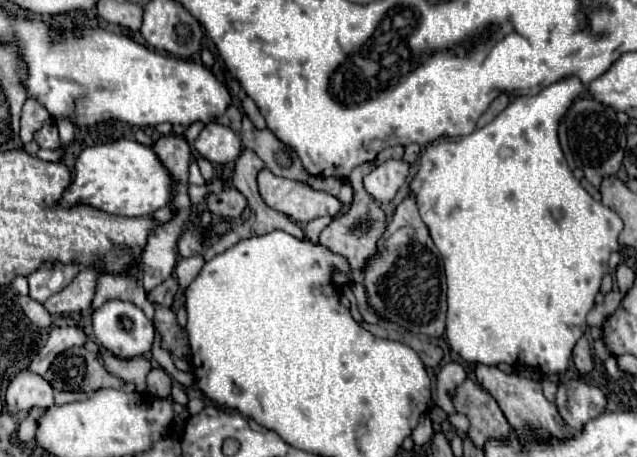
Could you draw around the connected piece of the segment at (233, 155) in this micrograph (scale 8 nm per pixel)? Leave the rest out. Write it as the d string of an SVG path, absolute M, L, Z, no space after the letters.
M208 122L194 140L194 150L210 162L228 164L234 162L242 152L242 142L228 126Z

